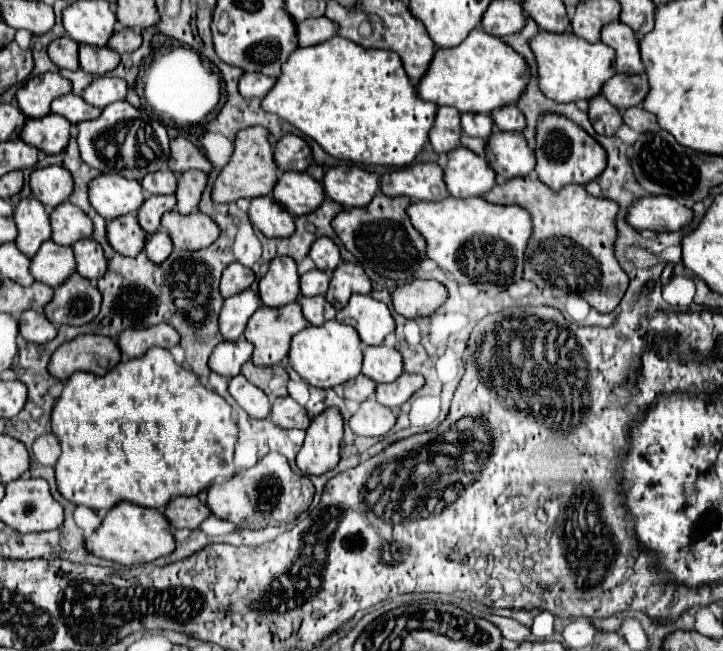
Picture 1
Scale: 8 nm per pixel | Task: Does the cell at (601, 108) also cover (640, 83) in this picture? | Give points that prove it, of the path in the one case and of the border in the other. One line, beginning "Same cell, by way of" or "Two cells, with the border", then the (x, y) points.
Two cells, with the border (602, 95), (612, 105), (614, 105), (614, 107), (617, 107), (619, 110), (621, 110)

